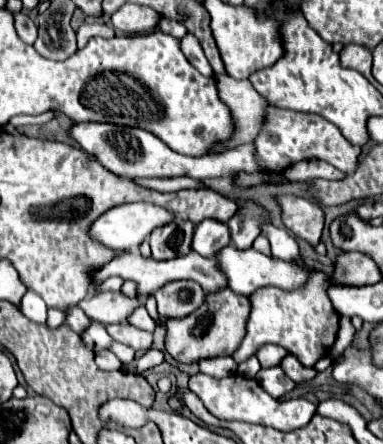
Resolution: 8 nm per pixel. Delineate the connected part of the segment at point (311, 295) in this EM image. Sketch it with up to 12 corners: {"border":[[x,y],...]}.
{"border":[[317,285],[257,289],[241,347],[277,343],[307,367],[331,349],[339,317]]}

